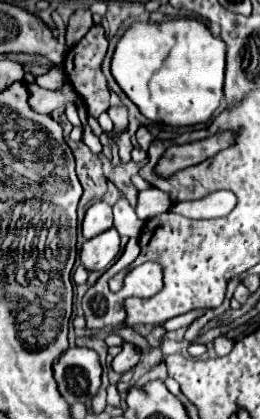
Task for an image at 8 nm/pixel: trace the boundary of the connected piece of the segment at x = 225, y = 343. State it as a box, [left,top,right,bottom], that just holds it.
[213,335,236,357]

